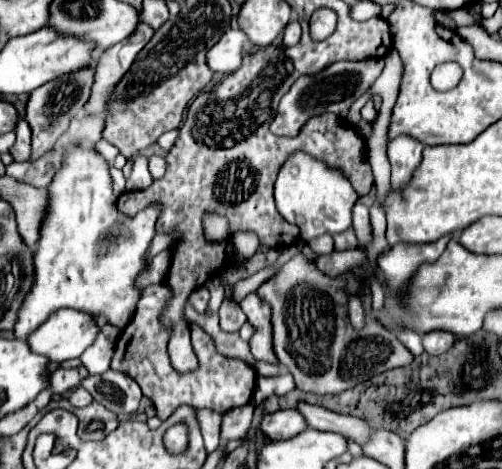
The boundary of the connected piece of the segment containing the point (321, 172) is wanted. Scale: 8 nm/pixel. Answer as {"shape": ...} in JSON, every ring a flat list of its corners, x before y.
{"shape":[[295,153,285,161,275,181,275,203,279,213,293,225,301,229,301,239,311,241,319,235,337,235,351,227,351,211,357,203,357,193,351,183,341,175,341,171,325,165,323,161,313,161,307,153]]}

